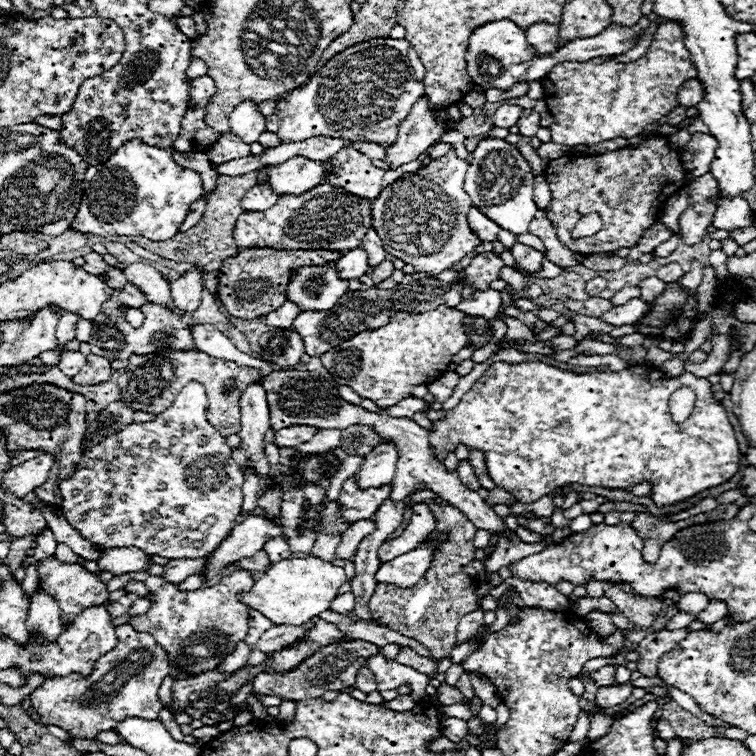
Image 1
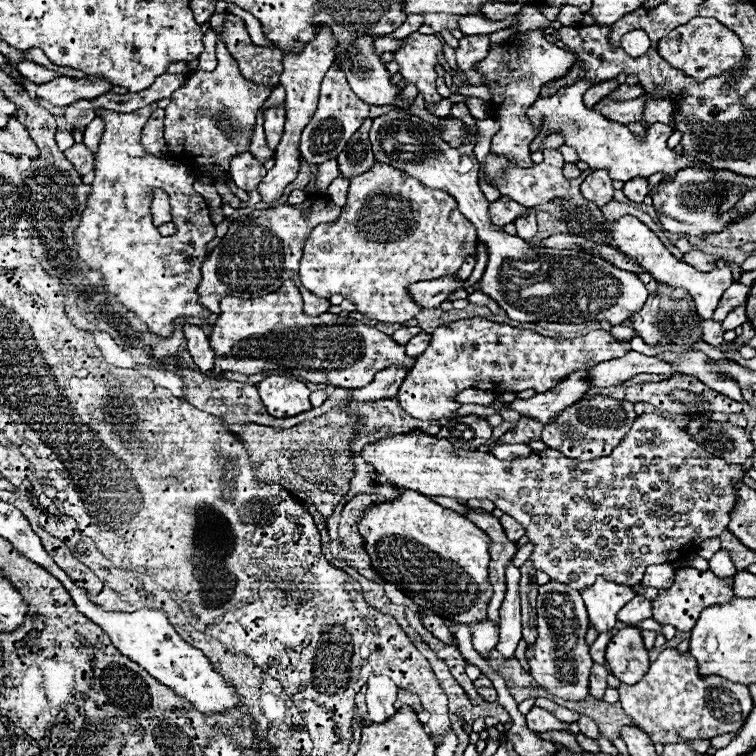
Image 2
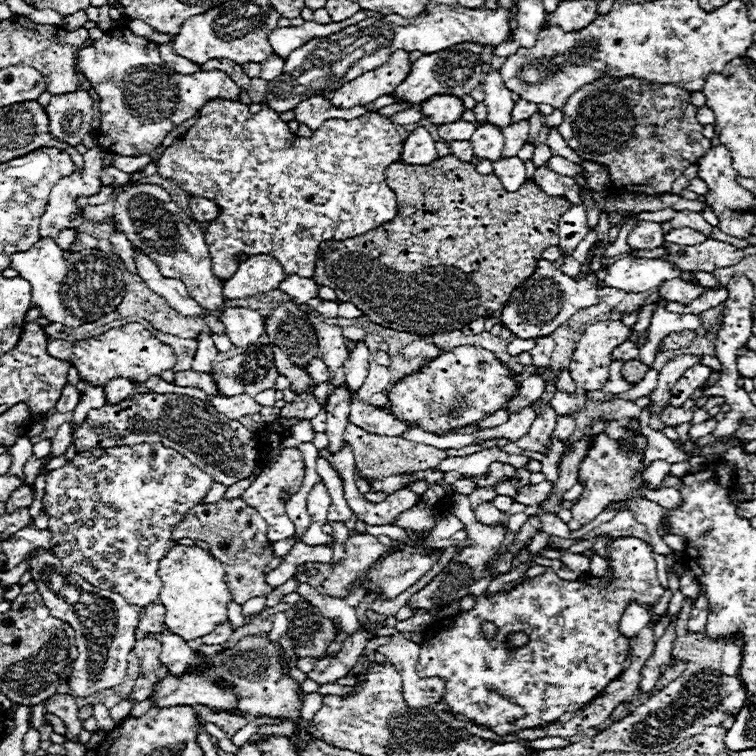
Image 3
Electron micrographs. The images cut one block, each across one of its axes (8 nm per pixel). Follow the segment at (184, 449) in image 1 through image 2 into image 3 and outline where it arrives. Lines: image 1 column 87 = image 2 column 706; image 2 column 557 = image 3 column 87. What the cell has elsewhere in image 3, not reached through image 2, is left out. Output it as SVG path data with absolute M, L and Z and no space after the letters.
M134 444L134 446L112 446L112 448L92 448L92 450L86 450L86 452L80 452L74 456L72 462L68 462L66 466L62 468L56 468L52 472L46 474L46 492L44 492L44 512L50 516L50 526L48 530L52 532L52 542L54 542L54 548L52 552L56 554L56 558L60 558L62 566L66 566L66 570L74 572L74 574L80 574L84 580L88 580L92 586L98 586L98 588L108 588L108 590L116 590L118 594L122 594L126 598L126 602L132 602L136 606L144 606L144 604L150 604L150 602L156 602L158 594L160 594L160 588L162 588L162 580L160 576L156 576L158 572L158 566L160 566L160 560L164 558L164 554L174 546L174 542L170 540L172 536L172 526L178 524L184 514L198 506L200 500L206 496L206 492L214 486L214 480L204 474L202 470L198 470L188 458L184 458L180 452L172 450L172 448L166 448L162 444Z

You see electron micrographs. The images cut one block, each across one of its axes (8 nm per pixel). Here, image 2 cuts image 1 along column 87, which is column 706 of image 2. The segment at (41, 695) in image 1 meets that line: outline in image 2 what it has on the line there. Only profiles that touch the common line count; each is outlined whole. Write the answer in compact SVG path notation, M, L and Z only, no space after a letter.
M666 648L636 686L620 684L620 704L628 716L652 738L652 742L668 744L678 738L702 740L718 734L738 732L748 720L754 702L748 686L728 682L726 678L702 676L690 654L678 654Z

